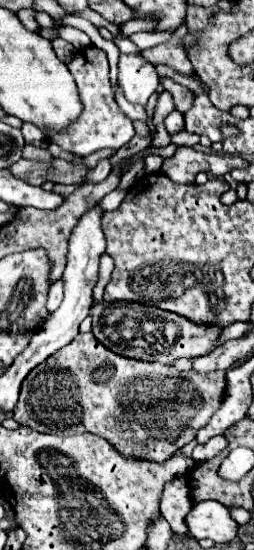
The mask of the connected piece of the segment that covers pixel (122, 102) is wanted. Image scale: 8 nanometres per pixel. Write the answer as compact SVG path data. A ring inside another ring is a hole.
M118 89L118 93L116 93L116 101L118 101L120 109L122 109L122 111L132 119L132 121L144 121L144 123L148 123L148 115L146 115L144 107L128 103L128 101L124 99L124 95L122 95L122 91L120 91L120 89Z

